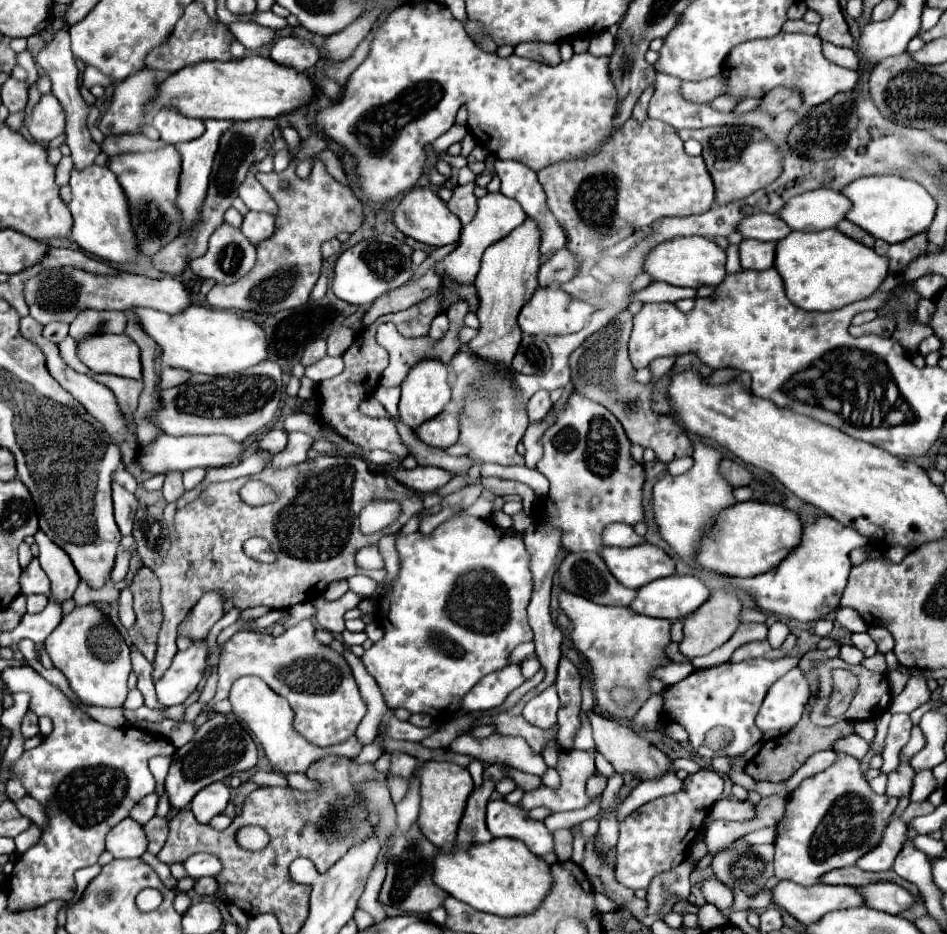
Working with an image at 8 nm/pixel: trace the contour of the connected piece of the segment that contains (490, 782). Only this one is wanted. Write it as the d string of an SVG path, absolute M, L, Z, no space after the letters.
M492 764L484 770L482 774L482 786L476 786L474 792L470 794L468 802L466 802L466 810L464 816L460 820L460 828L458 828L458 844L474 844L474 842L488 842L492 840L492 834L486 828L484 822L484 814L486 814L486 804L490 794L494 792L494 786L500 778L504 778L504 766L500 764Z

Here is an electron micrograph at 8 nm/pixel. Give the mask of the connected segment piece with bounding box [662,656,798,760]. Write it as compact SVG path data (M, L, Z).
M786 656L780 660L754 658L744 660L740 664L726 662L714 668L696 670L682 682L668 686L662 692L664 716L686 728L686 732L690 734L692 748L702 758L712 760L718 756L740 756L762 740L762 734L756 728L754 718L770 684L776 682L780 676L784 676L788 670L796 668L796 664L798 664L796 656Z

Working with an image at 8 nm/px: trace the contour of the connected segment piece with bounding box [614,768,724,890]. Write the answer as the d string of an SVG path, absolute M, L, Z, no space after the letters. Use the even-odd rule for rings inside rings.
M704 768L684 780L684 790L656 798L634 810L626 820L622 820L620 840L616 846L616 880L630 890L646 890L654 876L680 864L688 856L688 848L696 838L696 832L702 832L708 810L716 800L720 800L722 788L724 782L720 774L710 768Z

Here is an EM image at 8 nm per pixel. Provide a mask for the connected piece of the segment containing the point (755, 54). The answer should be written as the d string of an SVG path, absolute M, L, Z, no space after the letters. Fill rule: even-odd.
M776 34L772 38L748 40L726 56L724 76L728 80L728 94L736 96L764 96L776 86L798 88L804 102L810 106L824 104L832 96L852 90L858 84L858 72L832 64L822 54L822 40L812 34Z

